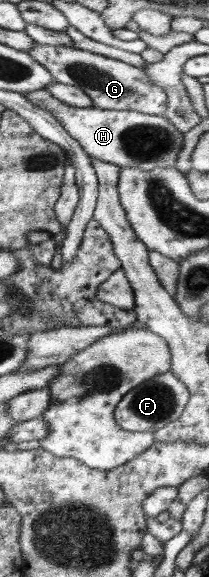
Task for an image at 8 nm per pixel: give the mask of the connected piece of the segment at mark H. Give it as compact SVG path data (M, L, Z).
M45 89L26 92L23 95L37 107L52 113L66 132L80 142L89 157L100 159L118 168L139 168L143 173L168 167L177 170L179 154L182 152L184 134L166 117L147 115L129 110L100 110L96 107L69 107L53 99Z

